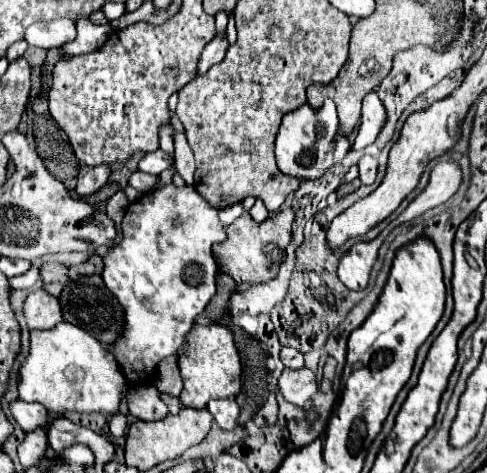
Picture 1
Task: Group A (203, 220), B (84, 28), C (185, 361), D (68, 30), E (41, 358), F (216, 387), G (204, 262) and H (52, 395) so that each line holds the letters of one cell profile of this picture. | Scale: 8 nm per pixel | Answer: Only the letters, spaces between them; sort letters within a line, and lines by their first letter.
A G
B
C F
D
E H

